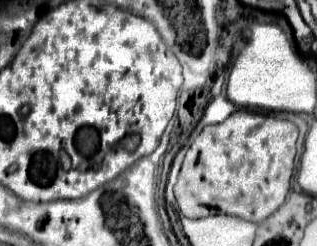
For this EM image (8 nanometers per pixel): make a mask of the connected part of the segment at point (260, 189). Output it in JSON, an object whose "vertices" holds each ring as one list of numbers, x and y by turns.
{"vertices":[[237,110,225,122,205,126,189,146,175,184,181,214,187,218,233,214,263,222,283,204,291,190,297,134,293,122,249,110]]}

